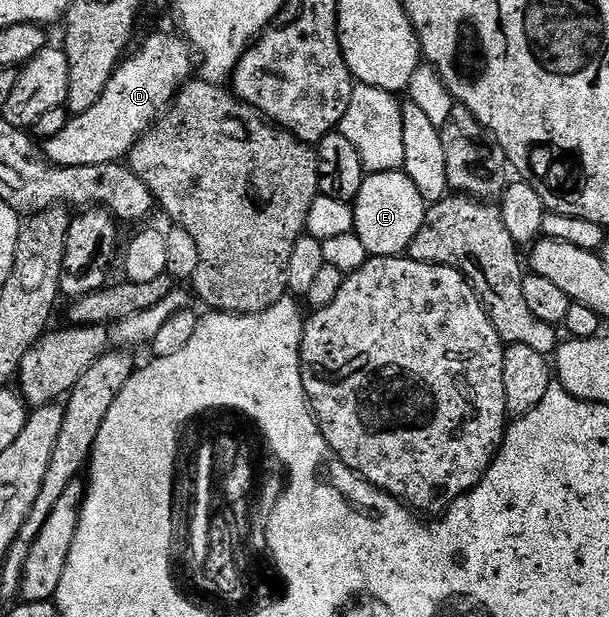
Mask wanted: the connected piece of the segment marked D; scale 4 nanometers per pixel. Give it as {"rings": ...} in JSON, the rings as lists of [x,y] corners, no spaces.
{"rings":[[[171,33],[152,34],[140,47],[137,45],[116,67],[98,104],[69,117],[58,136],[43,139],[44,156],[52,165],[93,166],[127,159],[134,144],[172,105],[181,86],[193,77],[194,51],[179,33]]]}

